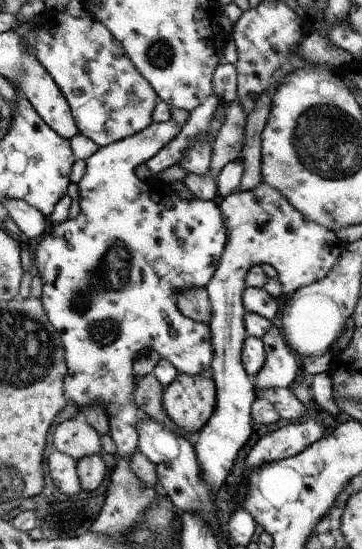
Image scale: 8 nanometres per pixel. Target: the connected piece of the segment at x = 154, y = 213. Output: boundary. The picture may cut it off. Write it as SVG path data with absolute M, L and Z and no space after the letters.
M171 120L164 123L151 123L145 130L134 134L133 136L124 138L122 141L114 142L111 145L99 147L99 150L87 158L87 168L85 176L79 182L79 204L81 212L77 218L67 219L61 224L56 224L51 232L44 233L42 239L35 248L35 258L33 262L34 273L36 273L42 281L42 303L46 307L46 313L49 315L50 321L54 324L55 330L58 330L62 336L62 342L66 344L67 366L70 367L69 376L66 377L66 393L71 400L80 408L86 409L87 406L101 406L105 408L105 412L109 415L110 436L117 447L115 456L118 458L131 458L135 448L139 444L138 426L142 422L141 411L138 404L134 400L134 392L137 383L133 382L133 360L137 356L141 356L141 350L149 352L157 352L161 355L161 359L169 360L171 364L181 374L208 375L211 369L211 361L213 360L213 346L211 346L211 331L208 324L203 322L195 322L195 319L187 318L178 306L178 296L183 290L195 290L195 288L203 288L211 280L217 272L218 265L221 264L223 253L226 250L226 244L229 235L226 233L226 222L220 206L215 201L204 201L197 197L187 201L181 198L177 191L173 191L169 186L155 184L154 182L146 182L140 180L135 175L135 169L141 164L145 164L150 158L153 158L159 150L165 148L170 142L179 136L182 127L177 122Z

